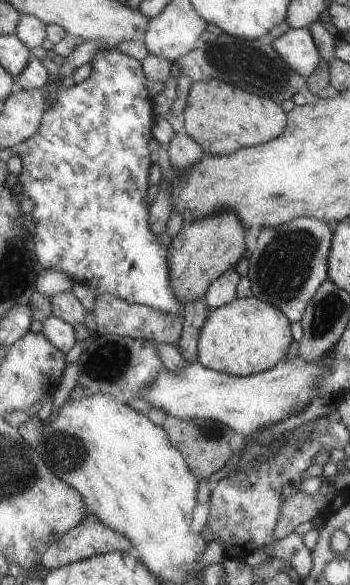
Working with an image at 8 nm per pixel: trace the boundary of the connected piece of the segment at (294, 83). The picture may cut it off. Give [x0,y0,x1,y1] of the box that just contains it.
[181,40,306,104]

